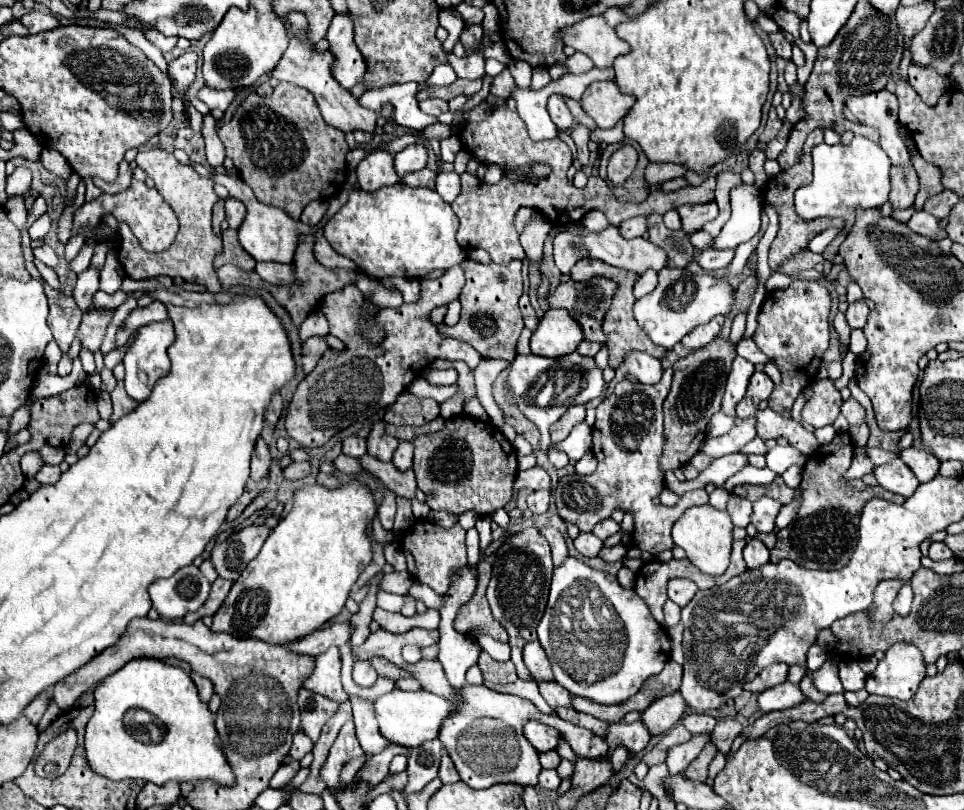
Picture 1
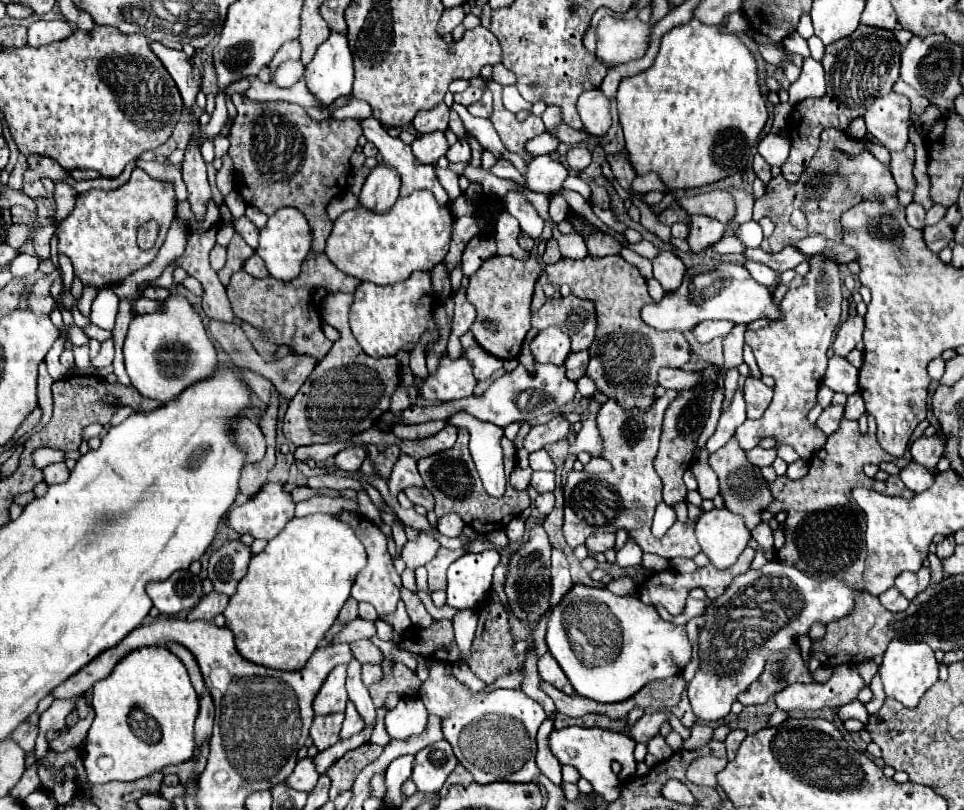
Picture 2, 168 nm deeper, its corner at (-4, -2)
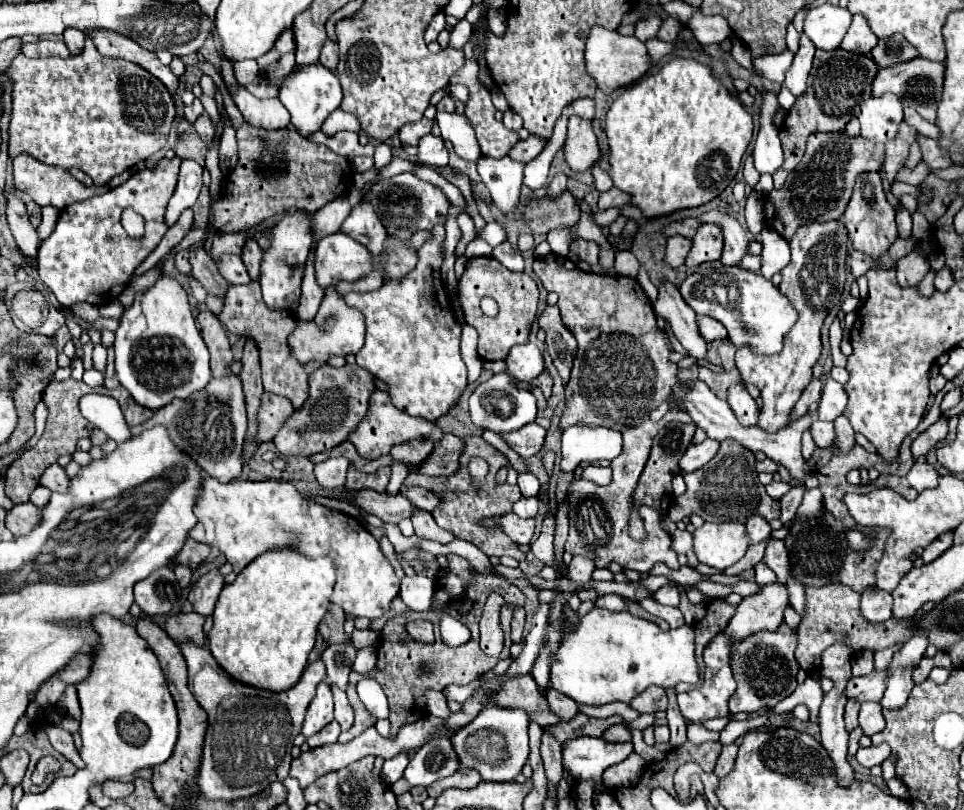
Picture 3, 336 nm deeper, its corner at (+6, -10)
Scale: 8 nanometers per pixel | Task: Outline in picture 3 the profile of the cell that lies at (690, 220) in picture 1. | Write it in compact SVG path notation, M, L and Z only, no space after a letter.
M702 224L692 238L692 248L690 248L684 264L688 268L694 268L702 262L718 260L720 254L722 254L722 234L720 234L720 230L716 226Z

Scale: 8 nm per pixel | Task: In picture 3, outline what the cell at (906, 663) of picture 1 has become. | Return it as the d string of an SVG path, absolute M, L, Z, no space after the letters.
M914 636L898 652L894 652L892 662L886 666L888 676L886 676L886 692L880 700L882 708L900 710L902 706L906 706L906 700L914 688L912 672L924 658L926 646L928 646L926 638Z

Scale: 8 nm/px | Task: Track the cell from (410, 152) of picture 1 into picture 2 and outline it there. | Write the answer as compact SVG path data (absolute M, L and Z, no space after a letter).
M430 132L416 138L412 142L412 150L422 164L436 164L438 158L448 152L448 142L444 132Z

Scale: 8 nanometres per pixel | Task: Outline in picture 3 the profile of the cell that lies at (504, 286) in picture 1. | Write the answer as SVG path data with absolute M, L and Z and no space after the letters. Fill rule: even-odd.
M472 258L466 264L464 276L458 282L458 300L464 312L464 318L470 326L478 332L478 356L486 362L506 360L508 352L516 344L526 344L530 334L530 324L536 316L536 304L538 304L538 286L526 272L510 272L506 266L502 266L494 258ZM482 298L494 298L500 312L498 316L490 318L482 312L480 300Z

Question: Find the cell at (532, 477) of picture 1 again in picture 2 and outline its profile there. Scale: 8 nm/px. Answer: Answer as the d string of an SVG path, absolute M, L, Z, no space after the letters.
M532 472L530 486L538 492L552 492L554 490L554 472Z

